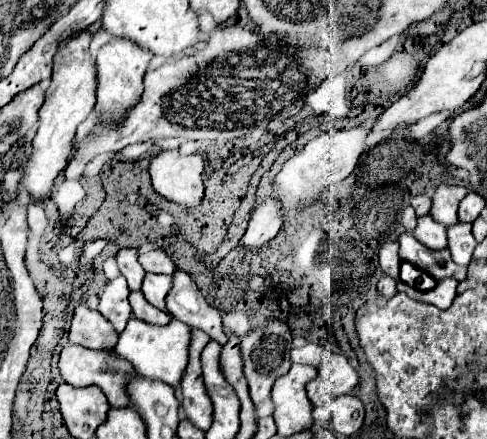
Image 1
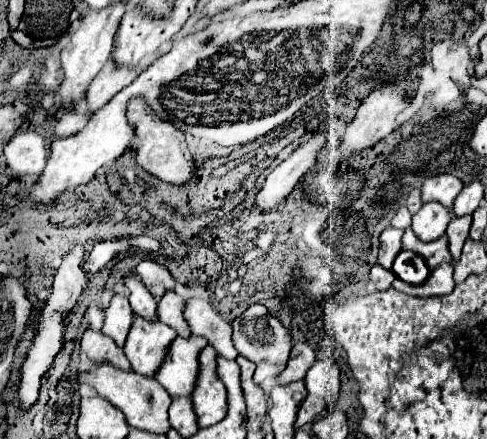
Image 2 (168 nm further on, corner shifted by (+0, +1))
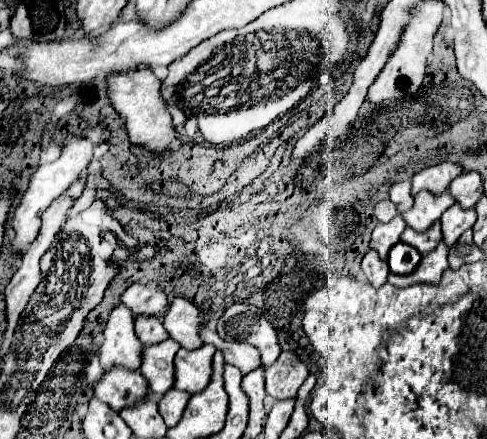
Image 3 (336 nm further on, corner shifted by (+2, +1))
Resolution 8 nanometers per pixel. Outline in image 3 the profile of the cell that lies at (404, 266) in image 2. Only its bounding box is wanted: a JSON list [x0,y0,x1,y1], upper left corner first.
[387,243,421,275]

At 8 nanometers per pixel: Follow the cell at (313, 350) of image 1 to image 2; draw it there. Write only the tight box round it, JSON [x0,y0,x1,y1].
[277,343,315,385]

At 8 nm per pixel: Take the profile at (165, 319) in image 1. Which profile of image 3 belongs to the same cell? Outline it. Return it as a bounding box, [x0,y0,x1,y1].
[141,341,179,395]

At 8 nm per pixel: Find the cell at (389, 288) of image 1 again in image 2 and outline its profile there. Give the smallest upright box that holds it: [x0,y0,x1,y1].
[369,263,395,291]

